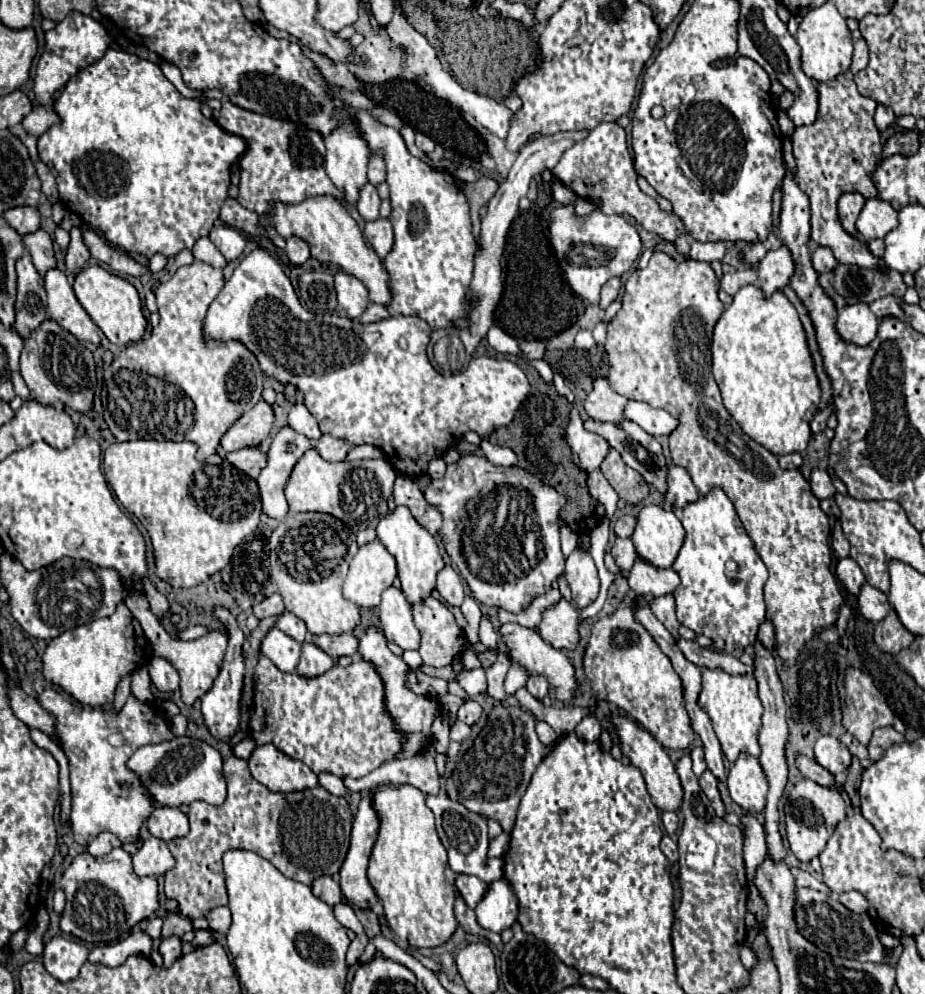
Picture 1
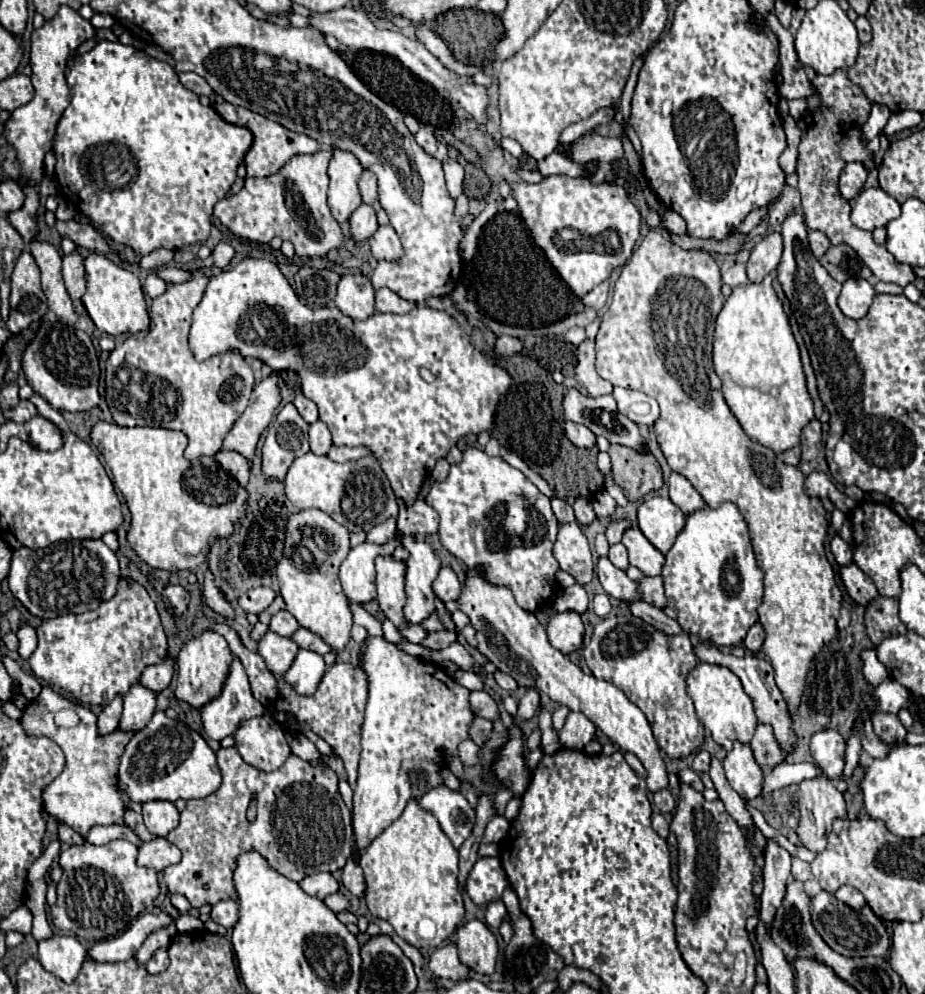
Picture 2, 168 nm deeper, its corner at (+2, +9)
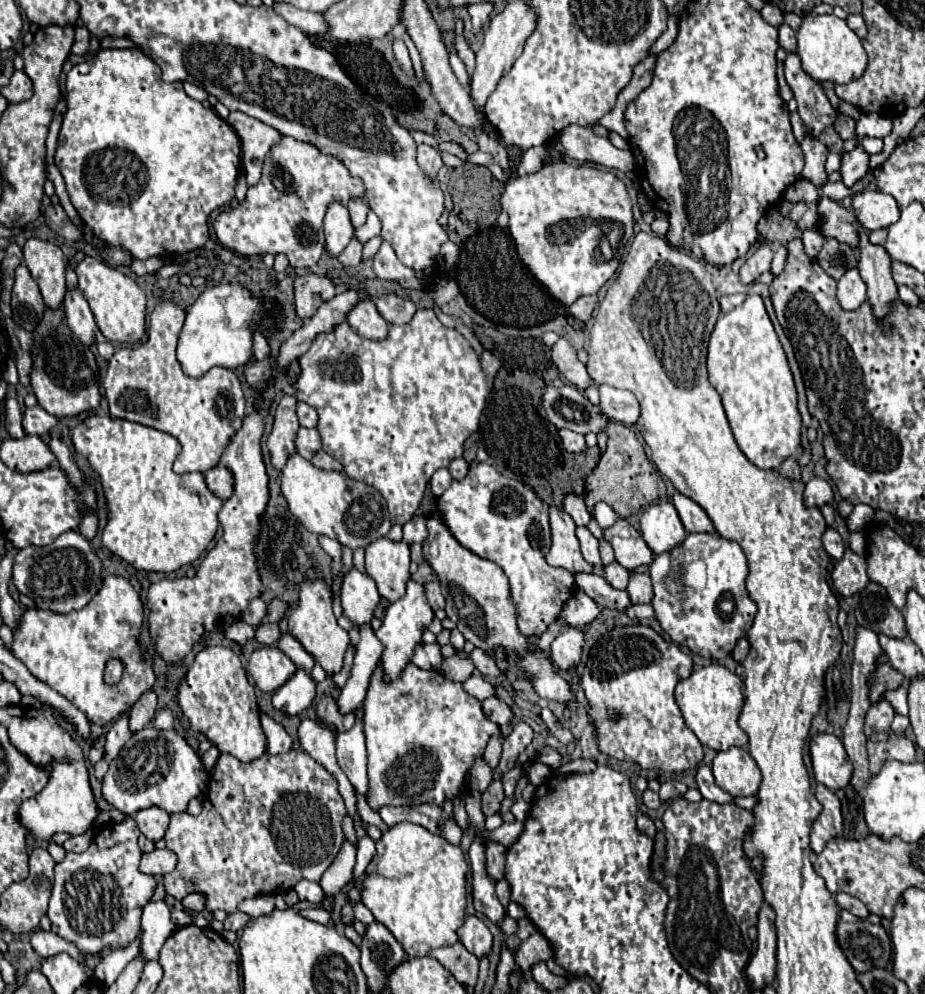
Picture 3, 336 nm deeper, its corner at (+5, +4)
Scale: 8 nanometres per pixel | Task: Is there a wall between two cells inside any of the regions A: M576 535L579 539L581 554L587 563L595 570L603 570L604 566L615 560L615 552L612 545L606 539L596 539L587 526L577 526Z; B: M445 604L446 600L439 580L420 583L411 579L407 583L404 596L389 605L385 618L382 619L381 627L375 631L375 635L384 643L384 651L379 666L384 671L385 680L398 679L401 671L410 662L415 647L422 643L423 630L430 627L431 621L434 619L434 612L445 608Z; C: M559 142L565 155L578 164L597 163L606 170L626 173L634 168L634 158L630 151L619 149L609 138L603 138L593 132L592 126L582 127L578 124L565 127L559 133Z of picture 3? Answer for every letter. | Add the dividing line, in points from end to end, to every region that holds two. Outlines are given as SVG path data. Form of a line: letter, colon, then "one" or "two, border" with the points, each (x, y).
A: two, border (598, 540), (599, 558), (604, 565)
B: two, border (424, 583), (423, 590), (426, 601), (433, 612)
C: one

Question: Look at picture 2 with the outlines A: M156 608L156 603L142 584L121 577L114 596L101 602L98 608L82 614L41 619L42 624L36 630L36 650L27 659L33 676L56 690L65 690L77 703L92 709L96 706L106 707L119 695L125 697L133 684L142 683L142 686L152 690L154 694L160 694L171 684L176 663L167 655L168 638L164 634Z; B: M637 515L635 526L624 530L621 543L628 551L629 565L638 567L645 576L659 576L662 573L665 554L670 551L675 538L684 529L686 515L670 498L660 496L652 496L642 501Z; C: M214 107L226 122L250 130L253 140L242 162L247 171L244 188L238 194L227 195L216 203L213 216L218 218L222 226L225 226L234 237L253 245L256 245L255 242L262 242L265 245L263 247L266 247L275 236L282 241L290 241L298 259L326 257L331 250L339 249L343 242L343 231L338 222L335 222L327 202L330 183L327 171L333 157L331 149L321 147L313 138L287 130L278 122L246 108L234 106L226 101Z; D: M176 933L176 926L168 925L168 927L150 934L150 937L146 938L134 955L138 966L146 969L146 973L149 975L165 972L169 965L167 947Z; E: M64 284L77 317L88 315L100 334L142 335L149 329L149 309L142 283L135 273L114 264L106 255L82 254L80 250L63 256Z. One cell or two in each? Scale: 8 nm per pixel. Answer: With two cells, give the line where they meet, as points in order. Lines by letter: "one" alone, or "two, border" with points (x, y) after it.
A: two, border (167, 655), (161, 662), (148, 665), (141, 672), (140, 682)
B: two, border (636, 523), (641, 532), (664, 555)
C: two, border (320, 146), (312, 153), (295, 154), (273, 173), (264, 176), (247, 177)
D: two, border (166, 948), (160, 947), (145, 964), (145, 968)
E: two, border (84, 254), (82, 263), (86, 287), (81, 297), (81, 302), (87, 313)

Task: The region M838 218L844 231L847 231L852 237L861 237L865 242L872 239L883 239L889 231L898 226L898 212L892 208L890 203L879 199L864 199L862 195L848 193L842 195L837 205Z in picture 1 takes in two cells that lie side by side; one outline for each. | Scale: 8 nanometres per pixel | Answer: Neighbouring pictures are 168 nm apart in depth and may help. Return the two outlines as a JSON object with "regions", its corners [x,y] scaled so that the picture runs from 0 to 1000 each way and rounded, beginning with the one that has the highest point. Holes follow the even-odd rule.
{"regions":[[[[925,194],[910,196],[906,202],[905,213],[908,225],[912,232],[921,238],[929,239],[929,232],[925,230],[925,222],[937,200]]],[[[937,200],[925,222],[929,237],[935,243],[943,240],[955,240],[961,232],[971,227],[971,213],[962,204],[950,200]]]]}

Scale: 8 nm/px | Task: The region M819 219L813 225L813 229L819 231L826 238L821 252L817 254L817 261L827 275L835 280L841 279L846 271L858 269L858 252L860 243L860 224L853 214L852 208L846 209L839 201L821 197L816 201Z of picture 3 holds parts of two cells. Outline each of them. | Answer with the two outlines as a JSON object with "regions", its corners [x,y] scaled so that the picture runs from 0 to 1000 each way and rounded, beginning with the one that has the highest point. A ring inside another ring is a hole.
{"regions":[[[[888,198],[882,202],[885,220],[879,230],[885,232],[893,240],[899,239],[915,244],[925,252],[930,244],[930,225],[921,209],[915,210],[907,202]]],[[[896,239],[883,256],[883,263],[894,277],[907,282],[915,273],[928,271],[929,260],[928,254],[915,244]]]]}

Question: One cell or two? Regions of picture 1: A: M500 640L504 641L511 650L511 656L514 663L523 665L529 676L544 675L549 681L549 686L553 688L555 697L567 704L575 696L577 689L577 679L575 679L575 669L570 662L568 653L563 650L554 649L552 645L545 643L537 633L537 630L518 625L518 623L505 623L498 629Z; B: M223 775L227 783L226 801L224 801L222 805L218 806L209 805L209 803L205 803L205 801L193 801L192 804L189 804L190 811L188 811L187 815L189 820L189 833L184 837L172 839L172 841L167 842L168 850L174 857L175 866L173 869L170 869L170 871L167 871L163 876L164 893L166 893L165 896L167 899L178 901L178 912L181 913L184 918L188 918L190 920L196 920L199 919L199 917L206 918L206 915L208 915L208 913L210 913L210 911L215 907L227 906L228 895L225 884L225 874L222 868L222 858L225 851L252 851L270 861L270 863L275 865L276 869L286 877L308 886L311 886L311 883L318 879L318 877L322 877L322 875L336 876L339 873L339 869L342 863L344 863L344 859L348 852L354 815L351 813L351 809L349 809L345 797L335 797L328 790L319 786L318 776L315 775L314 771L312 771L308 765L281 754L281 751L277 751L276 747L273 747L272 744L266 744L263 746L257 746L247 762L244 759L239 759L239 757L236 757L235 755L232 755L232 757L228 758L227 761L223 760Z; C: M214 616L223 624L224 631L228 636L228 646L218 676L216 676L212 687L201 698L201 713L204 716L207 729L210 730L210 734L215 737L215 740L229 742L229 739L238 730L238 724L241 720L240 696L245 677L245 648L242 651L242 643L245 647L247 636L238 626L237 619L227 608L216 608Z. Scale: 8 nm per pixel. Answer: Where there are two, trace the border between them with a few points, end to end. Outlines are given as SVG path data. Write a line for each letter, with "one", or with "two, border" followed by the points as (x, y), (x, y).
A: one
B: two, border (247, 761), (250, 774), (269, 790), (292, 792), (319, 786)
C: one

